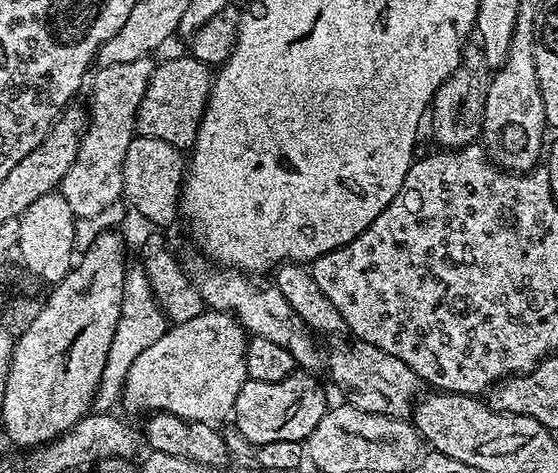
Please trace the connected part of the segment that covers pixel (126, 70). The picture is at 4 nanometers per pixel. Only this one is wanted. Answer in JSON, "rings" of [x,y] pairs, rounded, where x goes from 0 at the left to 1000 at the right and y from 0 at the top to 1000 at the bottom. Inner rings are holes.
{"rings":[[[263,121],[222,129],[222,137],[176,142],[167,152],[168,195],[158,216],[158,292],[140,317],[136,340],[129,340],[129,357],[111,376],[108,397],[109,412],[120,421],[140,463],[172,461],[220,419],[222,328],[244,290],[247,233],[278,140],[278,127]]]}

